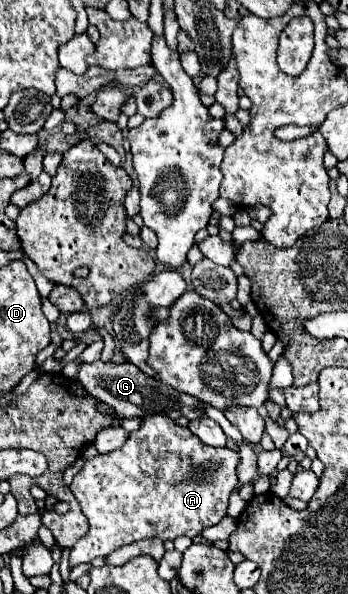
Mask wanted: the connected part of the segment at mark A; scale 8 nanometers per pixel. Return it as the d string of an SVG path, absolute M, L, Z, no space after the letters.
M151 414L141 418L139 430L131 432L127 442L105 456L95 456L85 462L85 466L75 474L71 482L71 492L81 504L83 514L89 520L89 532L75 542L69 556L69 566L91 562L99 556L107 556L121 546L143 538L175 540L179 536L195 538L201 530L221 522L227 516L229 496L235 492L239 478L237 466L241 462L239 452L223 446L207 446L199 442L189 428L179 426L173 418L163 418L161 414Z

